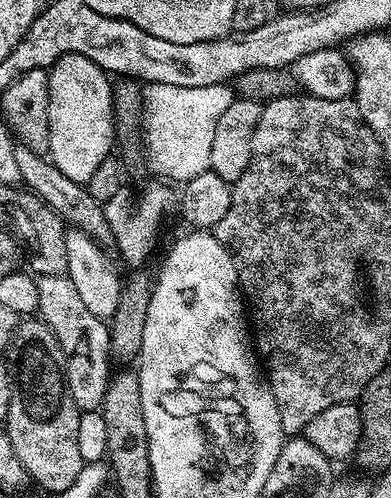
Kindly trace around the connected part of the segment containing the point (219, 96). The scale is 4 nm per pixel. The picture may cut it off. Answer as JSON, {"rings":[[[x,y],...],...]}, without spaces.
{"rings":[[[149,83],[143,91],[141,133],[148,166],[158,175],[155,177],[183,184],[208,170],[214,131],[219,117],[235,101],[233,89],[227,83],[205,88]]]}

